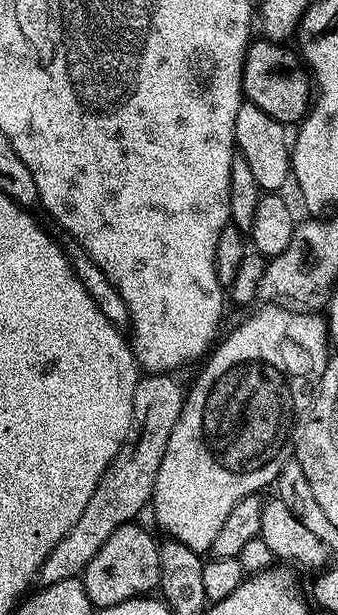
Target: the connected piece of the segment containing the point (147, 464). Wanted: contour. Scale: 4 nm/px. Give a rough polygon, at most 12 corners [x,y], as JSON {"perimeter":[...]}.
{"perimeter":[[146,373],[128,437],[36,579],[81,576],[147,510],[184,387]]}

